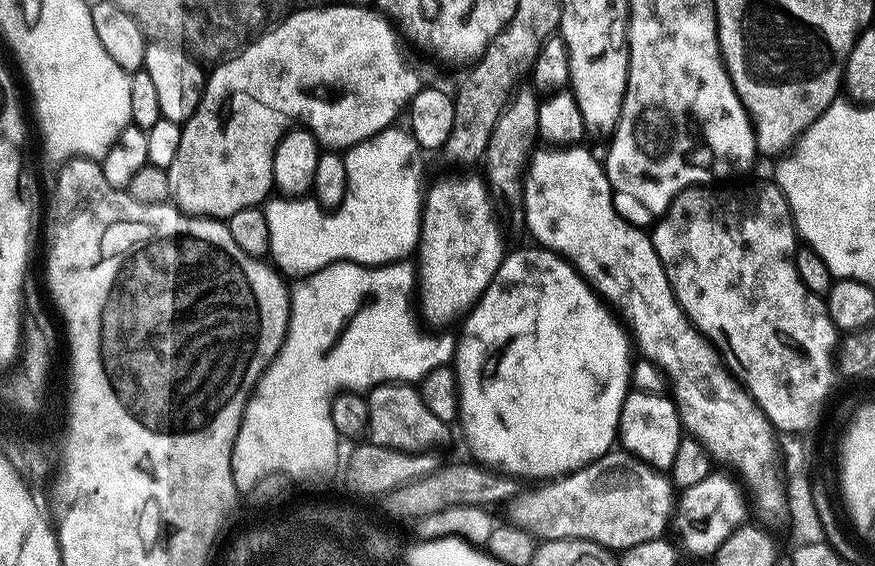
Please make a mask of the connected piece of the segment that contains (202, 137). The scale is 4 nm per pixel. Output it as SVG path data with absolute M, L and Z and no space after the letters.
M330 4L326 8L304 8L301 12L289 11L279 23L261 32L259 36L246 43L227 60L217 63L207 73L204 96L200 100L196 113L182 125L180 129L182 142L178 142L178 155L168 167L171 203L187 216L203 216L221 222L227 221L228 217L238 214L238 210L255 208L269 199L274 188L272 182L274 150L280 139L297 126L303 126L311 132L317 144L324 150L347 150L353 148L358 142L378 134L382 129L393 127L397 123L396 115L399 112L401 115L407 109L422 87L422 81L404 65L404 56L400 53L399 43L401 44L401 41L398 39L398 32L392 21L372 6L359 8L356 4Z

